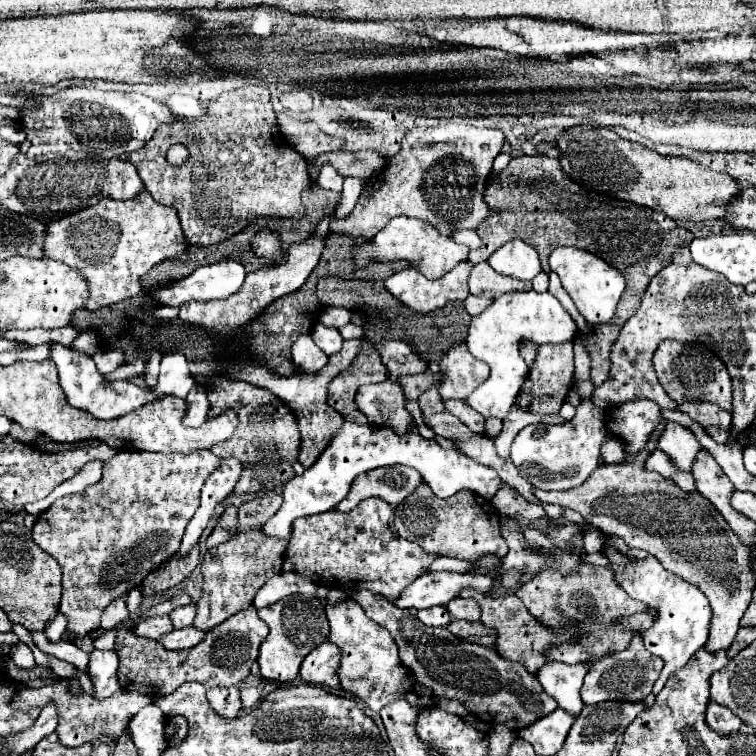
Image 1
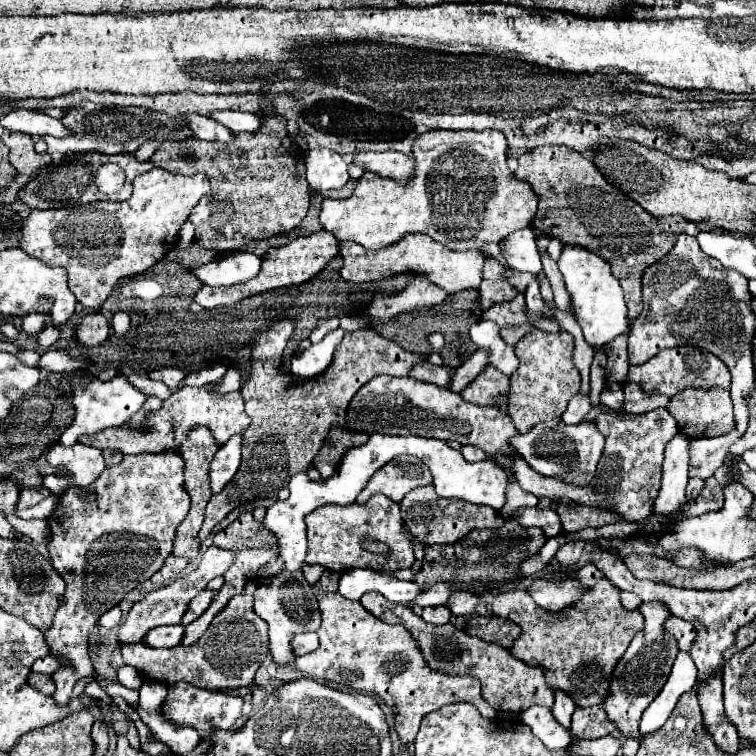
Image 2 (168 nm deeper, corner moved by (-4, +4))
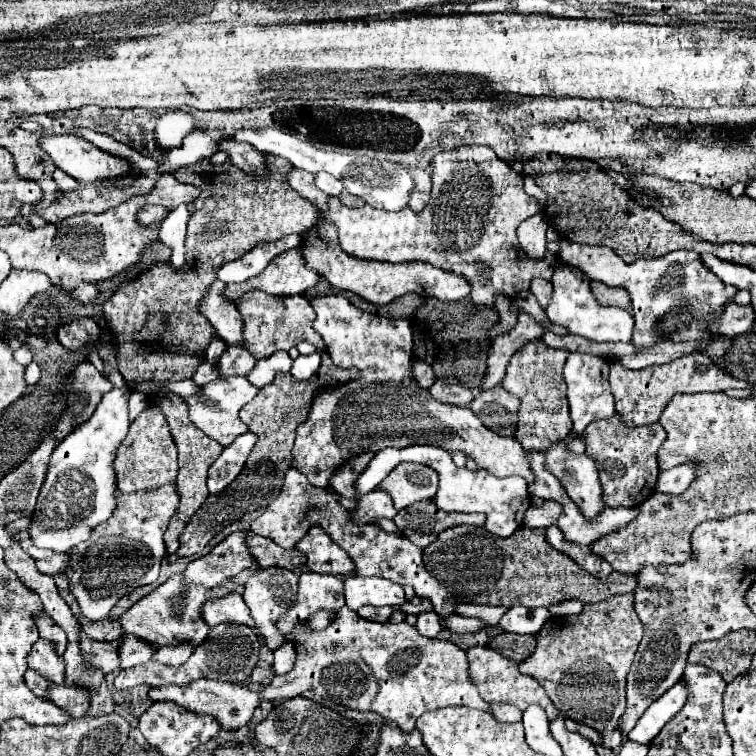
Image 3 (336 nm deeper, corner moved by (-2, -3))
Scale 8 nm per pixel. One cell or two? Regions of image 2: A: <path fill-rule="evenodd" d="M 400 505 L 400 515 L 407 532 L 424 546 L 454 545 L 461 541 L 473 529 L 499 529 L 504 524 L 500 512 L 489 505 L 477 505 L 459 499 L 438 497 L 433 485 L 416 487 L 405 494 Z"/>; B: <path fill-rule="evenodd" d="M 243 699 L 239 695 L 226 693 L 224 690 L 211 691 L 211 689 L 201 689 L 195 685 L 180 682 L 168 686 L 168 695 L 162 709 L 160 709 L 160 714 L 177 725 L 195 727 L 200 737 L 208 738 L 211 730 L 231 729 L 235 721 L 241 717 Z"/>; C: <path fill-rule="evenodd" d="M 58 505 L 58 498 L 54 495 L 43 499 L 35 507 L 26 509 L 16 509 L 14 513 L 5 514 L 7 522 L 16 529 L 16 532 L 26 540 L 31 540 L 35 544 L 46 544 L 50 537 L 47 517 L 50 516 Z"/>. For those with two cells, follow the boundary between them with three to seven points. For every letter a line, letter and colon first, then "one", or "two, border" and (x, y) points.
A: one
B: one
C: two, border (13, 513), (22, 518), (43, 518), (45, 520)

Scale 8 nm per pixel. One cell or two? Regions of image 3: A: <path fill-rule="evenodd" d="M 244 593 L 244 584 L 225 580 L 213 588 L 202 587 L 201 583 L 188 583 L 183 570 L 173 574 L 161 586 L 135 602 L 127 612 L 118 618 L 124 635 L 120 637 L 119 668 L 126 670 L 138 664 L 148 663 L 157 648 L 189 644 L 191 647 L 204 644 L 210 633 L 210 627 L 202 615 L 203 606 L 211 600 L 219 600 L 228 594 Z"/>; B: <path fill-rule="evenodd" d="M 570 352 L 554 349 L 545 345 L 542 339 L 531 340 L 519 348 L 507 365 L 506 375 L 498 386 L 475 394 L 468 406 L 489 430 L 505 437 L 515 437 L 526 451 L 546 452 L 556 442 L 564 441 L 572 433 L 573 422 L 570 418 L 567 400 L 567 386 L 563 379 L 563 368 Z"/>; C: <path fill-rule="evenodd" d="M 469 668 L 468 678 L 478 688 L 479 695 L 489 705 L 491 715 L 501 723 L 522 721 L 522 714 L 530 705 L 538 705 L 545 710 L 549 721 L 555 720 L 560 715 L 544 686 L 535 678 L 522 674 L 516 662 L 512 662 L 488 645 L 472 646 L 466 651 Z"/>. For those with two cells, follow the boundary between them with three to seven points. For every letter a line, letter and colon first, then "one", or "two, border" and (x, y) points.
A: two, border (125, 634), (132, 634), (156, 648)
B: two, border (500, 385), (519, 401), (517, 425), (513, 432), (514, 436)
C: two, border (488, 703), (510, 702), (514, 703), (522, 711)

